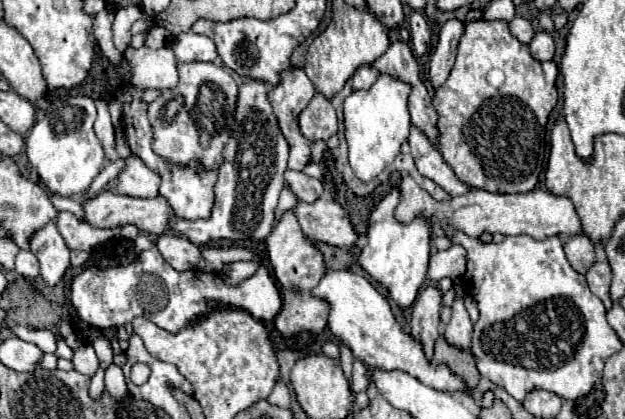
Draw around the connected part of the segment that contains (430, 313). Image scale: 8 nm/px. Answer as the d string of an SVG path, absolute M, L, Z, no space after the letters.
M427 286L413 302L411 314L411 334L417 336L425 348L425 356L433 358L433 342L439 338L439 310L443 306L441 290L437 286Z

